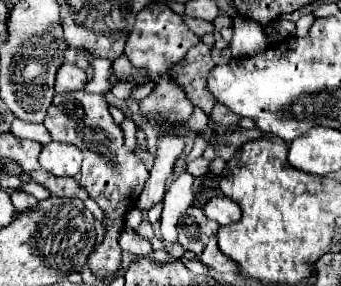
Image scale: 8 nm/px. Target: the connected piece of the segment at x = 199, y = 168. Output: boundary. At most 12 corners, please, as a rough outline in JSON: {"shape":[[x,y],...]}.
{"shape":[[198,157],[187,165],[194,177],[209,172],[210,162]]}

